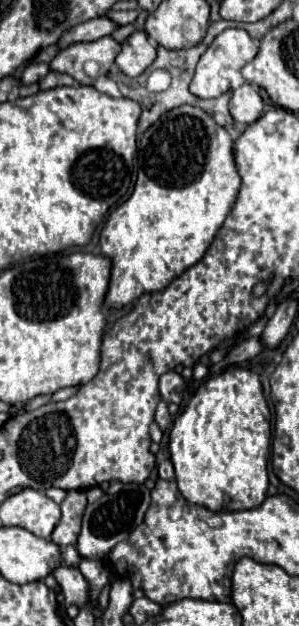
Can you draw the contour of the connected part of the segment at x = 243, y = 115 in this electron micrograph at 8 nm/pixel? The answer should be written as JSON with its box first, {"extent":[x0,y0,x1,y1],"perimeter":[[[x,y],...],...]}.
{"extent":[229,84,263,124],"perimeter":[[[243,84],[241,88],[233,90],[233,98],[229,102],[229,112],[235,122],[253,124],[263,112],[263,100],[259,96],[257,86]]]}

